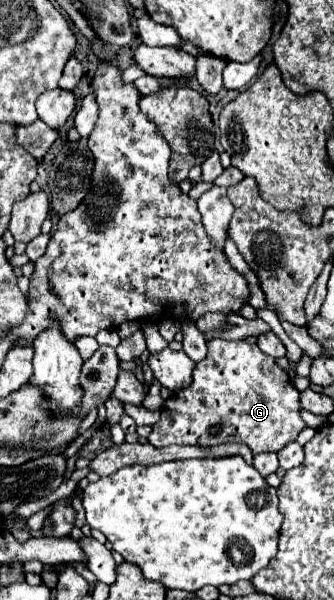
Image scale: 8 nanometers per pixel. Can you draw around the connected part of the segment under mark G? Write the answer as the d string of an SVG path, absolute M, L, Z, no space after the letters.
M211 339L207 349L207 357L193 369L191 385L173 393L163 403L161 419L153 425L147 441L153 447L245 443L253 453L277 453L287 443L295 441L305 427L299 391L291 385L287 373L275 359L247 341Z

